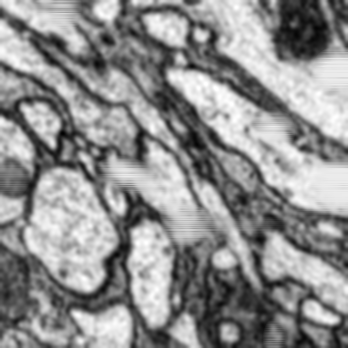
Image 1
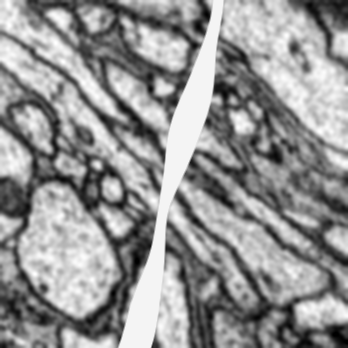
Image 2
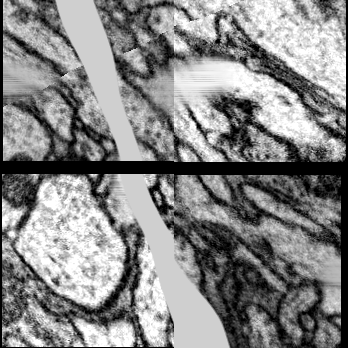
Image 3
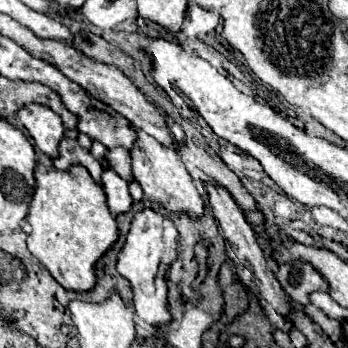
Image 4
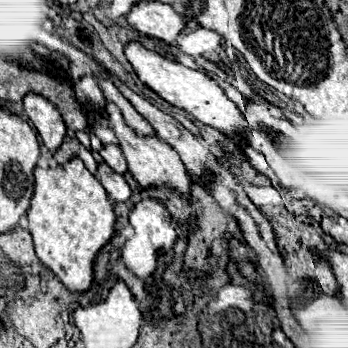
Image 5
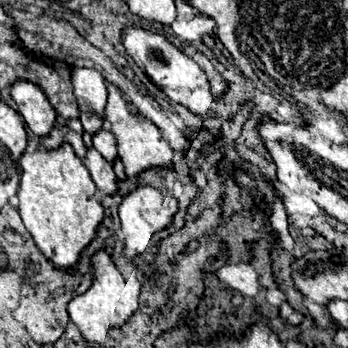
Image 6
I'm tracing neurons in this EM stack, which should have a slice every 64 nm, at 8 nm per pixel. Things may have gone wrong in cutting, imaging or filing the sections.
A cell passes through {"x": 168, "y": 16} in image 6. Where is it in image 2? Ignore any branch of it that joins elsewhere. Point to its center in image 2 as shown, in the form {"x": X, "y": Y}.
{"x": 158, "y": 46}

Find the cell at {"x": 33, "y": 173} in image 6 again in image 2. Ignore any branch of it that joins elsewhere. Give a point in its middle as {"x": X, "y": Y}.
{"x": 66, "y": 254}

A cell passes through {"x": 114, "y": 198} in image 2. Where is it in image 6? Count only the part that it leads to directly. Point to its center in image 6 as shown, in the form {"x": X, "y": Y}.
{"x": 104, "y": 141}

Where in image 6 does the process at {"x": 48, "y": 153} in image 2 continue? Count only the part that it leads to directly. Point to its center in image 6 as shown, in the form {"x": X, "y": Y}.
{"x": 38, "y": 115}

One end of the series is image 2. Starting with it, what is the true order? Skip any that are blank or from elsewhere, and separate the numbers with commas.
2, 3, 1, 4, 5, 6

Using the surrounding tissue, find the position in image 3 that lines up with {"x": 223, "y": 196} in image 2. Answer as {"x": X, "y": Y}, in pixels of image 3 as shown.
{"x": 218, "y": 191}

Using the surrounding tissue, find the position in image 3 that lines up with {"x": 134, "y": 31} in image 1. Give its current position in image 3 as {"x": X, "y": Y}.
{"x": 140, "y": 18}

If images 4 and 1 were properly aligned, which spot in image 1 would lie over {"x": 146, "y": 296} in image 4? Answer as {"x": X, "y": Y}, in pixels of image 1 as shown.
{"x": 146, "y": 288}

